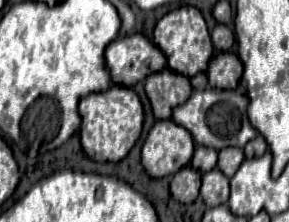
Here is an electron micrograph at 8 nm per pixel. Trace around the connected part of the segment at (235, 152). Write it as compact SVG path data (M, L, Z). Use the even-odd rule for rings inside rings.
M220 149L218 151L218 169L228 179L238 171L238 165L242 165L242 161L244 161L242 149Z

